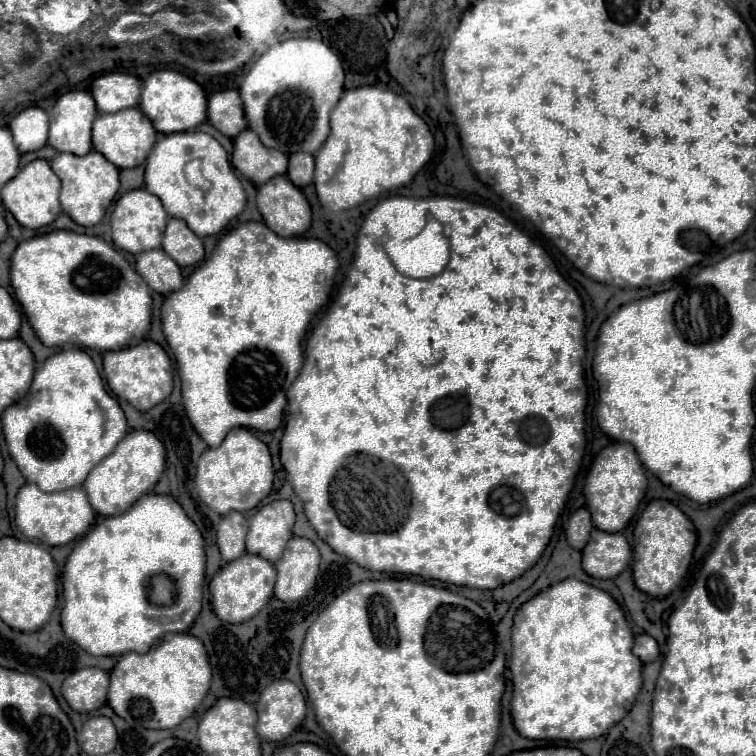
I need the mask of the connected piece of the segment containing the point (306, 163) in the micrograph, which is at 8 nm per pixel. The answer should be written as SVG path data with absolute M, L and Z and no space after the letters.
M292 153L286 175L296 187L310 185L312 179L314 179L314 155L310 155L310 153Z

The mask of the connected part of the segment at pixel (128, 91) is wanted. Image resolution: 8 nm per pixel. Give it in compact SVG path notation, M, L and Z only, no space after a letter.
M106 73L92 83L92 97L98 113L116 113L136 107L140 101L142 81L126 73Z

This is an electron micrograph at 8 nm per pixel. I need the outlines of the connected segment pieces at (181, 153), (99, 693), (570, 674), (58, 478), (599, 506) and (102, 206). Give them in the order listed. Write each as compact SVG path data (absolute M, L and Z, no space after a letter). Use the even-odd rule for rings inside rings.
M199 130L157 135L152 153L148 155L148 163L144 171L144 187L148 193L156 195L162 201L170 217L186 221L186 225L198 237L220 233L236 215L244 211L244 205L246 205L246 193L242 189L240 179L234 175L230 167L228 153L212 135ZM192 159L202 161L202 173L210 181L212 185L210 189L204 191L188 183L184 175L184 167Z
M98 667L80 669L62 683L62 695L66 703L78 713L100 709L106 703L106 691L108 673Z
M568 577L534 599L514 615L512 627L512 721L516 731L528 739L584 741L608 733L630 711L640 685L642 661L632 653L632 631L618 603L602 589Z
M80 349L60 351L36 371L32 387L16 405L2 413L4 439L12 459L26 477L44 491L80 487L84 477L128 433L118 401L104 389L94 361Z
M610 443L598 453L587 474L584 485L586 508L594 525L606 533L618 533L627 527L644 498L648 479L630 443Z
M90 151L84 157L76 157L72 153L58 153L50 161L50 167L62 181L60 205L64 213L68 213L76 225L90 227L90 225L100 223L106 209L112 205L112 201L118 195L120 171L106 157L100 157L100 153L96 151Z

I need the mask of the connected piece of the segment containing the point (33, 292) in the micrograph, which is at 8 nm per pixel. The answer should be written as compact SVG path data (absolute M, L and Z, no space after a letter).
M50 231L22 241L10 267L14 295L28 323L46 347L86 347L114 351L138 345L150 329L152 297L148 283L114 245L72 231Z

